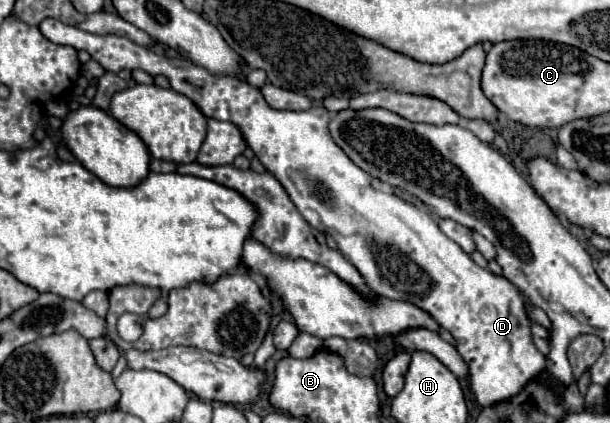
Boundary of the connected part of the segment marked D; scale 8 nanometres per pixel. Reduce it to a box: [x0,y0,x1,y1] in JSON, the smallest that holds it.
[39,17,545,407]

